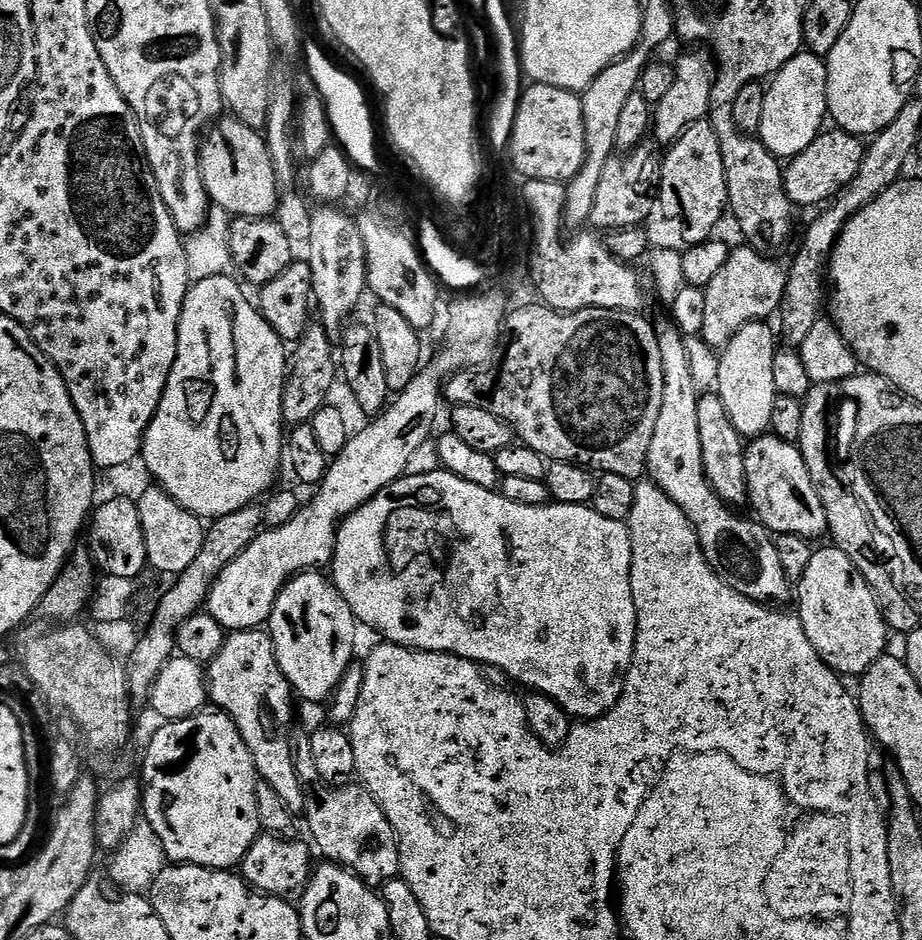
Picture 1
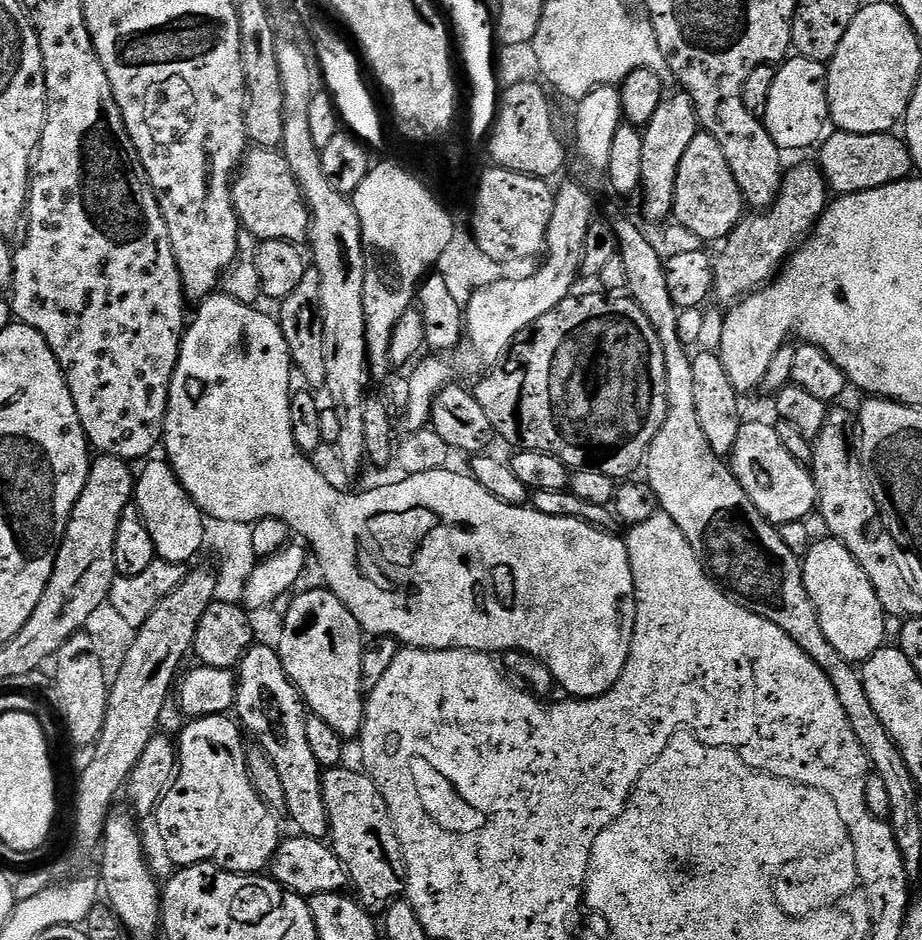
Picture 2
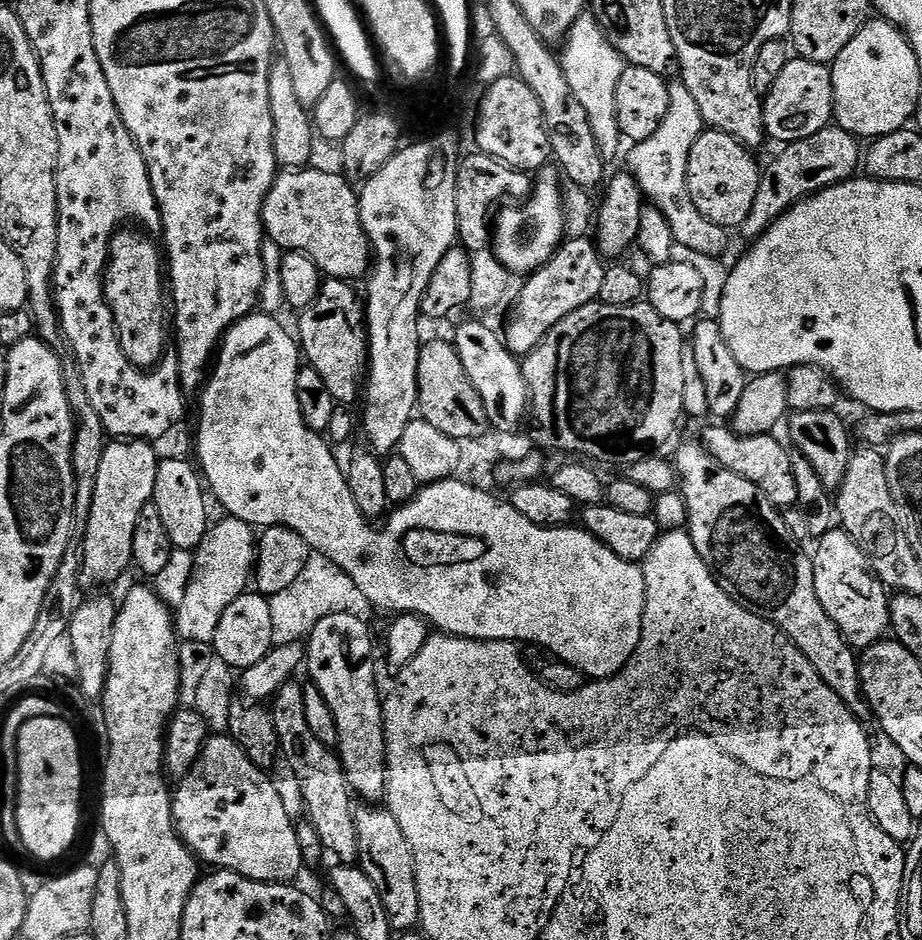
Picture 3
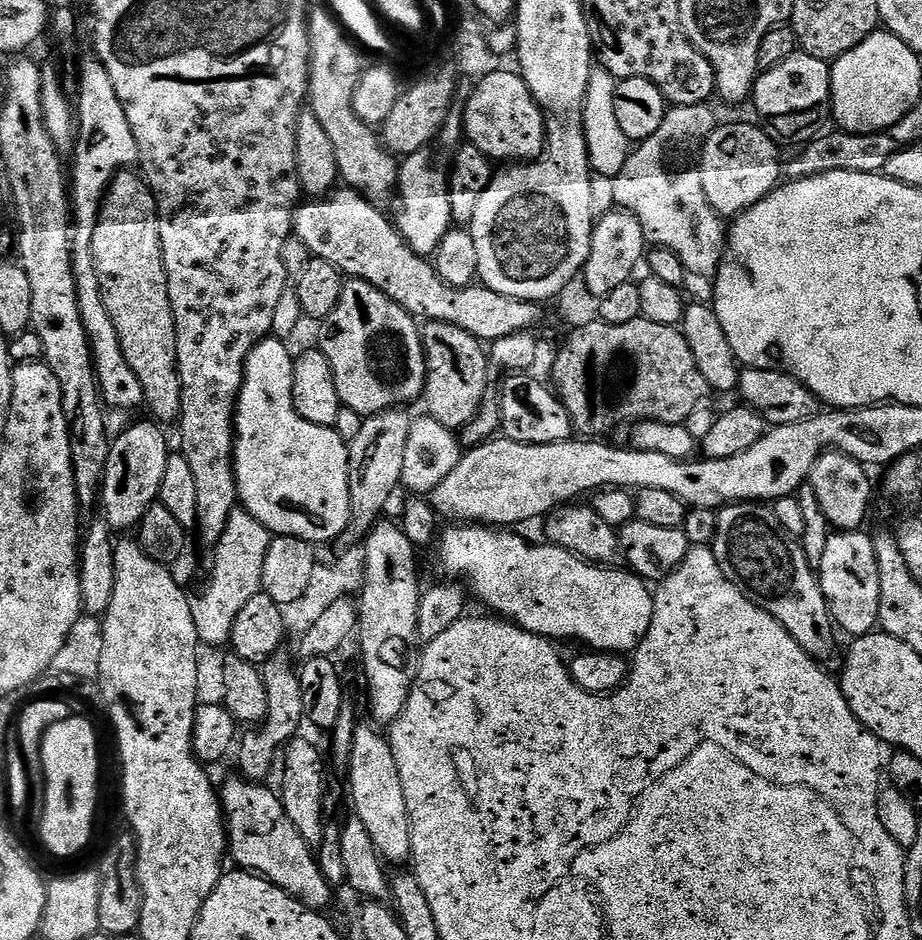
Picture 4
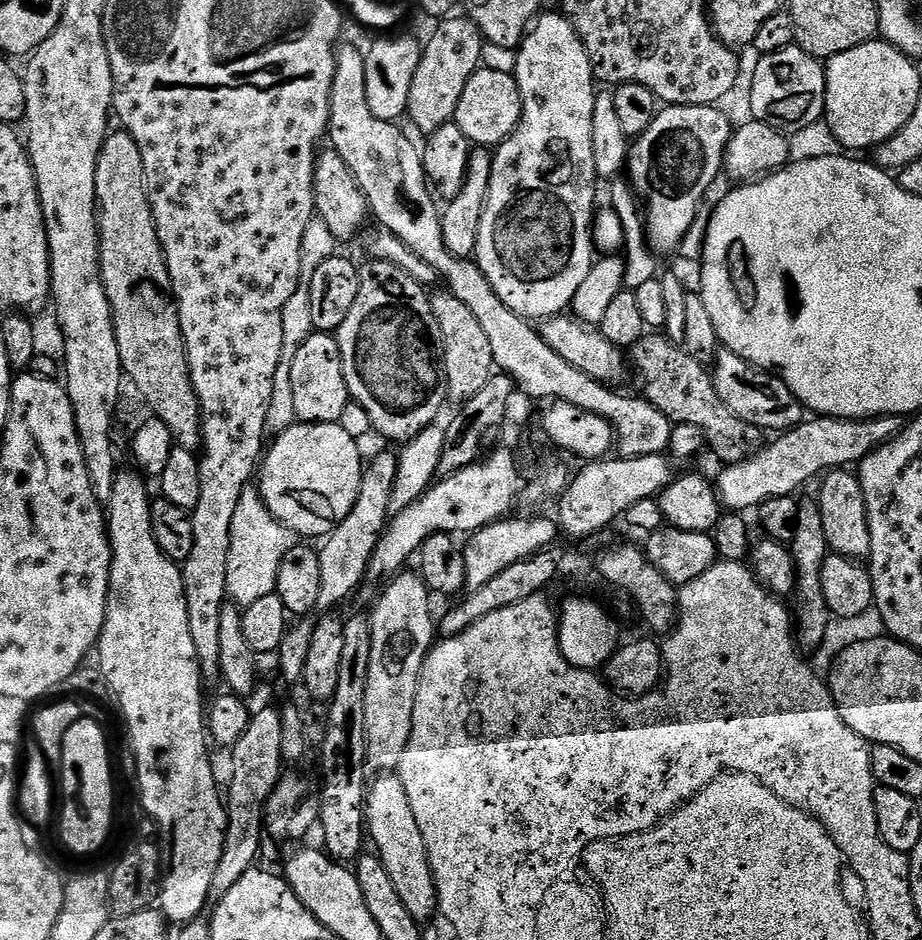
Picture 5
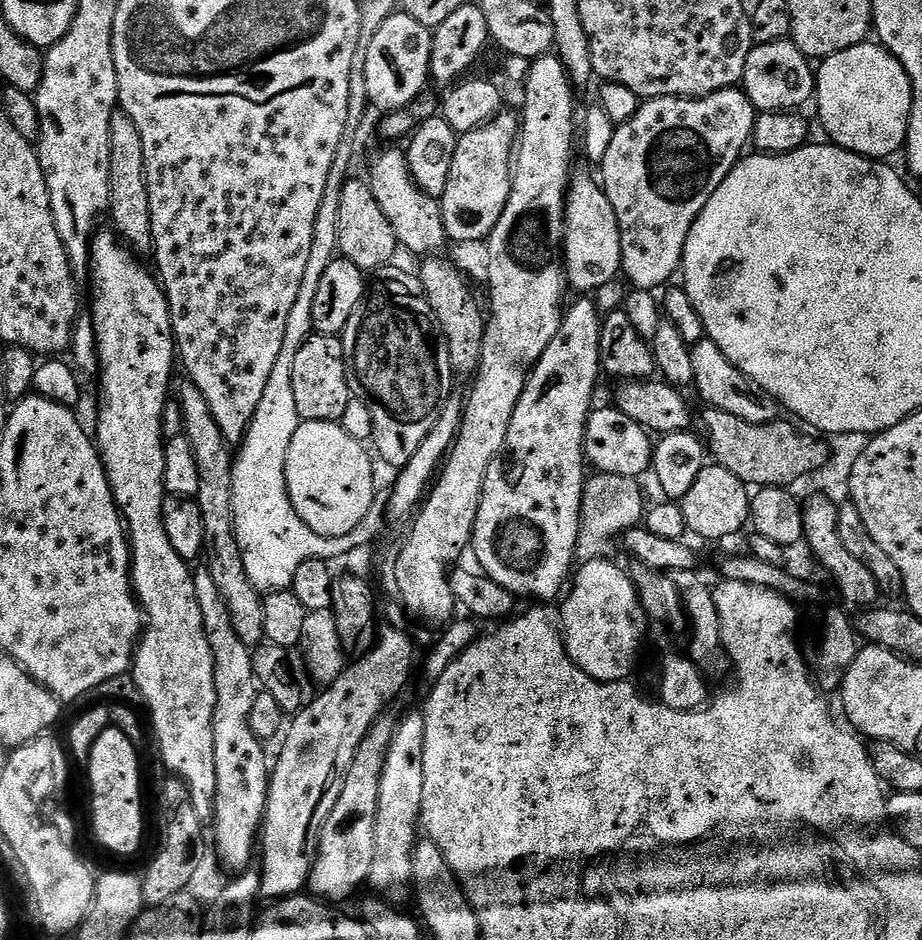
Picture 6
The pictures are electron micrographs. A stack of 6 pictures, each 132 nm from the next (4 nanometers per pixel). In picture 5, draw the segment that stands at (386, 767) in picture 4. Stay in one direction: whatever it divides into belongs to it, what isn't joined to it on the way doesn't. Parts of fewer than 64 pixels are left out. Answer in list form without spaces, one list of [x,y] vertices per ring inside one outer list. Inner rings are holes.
[[[399,775],[377,776],[380,777],[373,784],[371,781],[366,792],[367,835],[371,843],[372,840],[376,843],[375,855],[386,866],[386,874],[390,874],[390,882],[394,882],[394,890],[398,890],[398,898],[402,898],[408,913],[416,920],[428,922],[438,912],[436,883],[418,818],[414,818],[414,810],[410,810],[410,798],[406,798],[406,786],[402,786]]]

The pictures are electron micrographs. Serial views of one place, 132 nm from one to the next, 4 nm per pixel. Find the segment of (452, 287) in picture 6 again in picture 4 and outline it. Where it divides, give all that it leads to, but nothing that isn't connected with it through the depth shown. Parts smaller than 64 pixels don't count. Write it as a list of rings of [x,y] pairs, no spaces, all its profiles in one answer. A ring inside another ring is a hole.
[[[430,320],[423,325],[422,335],[428,367],[428,382],[424,386],[422,404],[428,407],[425,408],[427,415],[442,422],[442,426],[463,430],[478,414],[480,404],[489,395],[489,353],[481,340],[474,338],[474,334],[466,334],[462,326]]]

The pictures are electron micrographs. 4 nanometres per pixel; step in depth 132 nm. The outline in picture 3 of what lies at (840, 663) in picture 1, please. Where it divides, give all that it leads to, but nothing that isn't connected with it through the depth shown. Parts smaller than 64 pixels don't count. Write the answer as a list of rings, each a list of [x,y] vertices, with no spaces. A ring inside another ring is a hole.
[[[833,530],[819,537],[817,544],[820,545],[812,556],[812,569],[814,590],[818,594],[818,602],[822,602],[822,610],[826,610],[830,622],[838,626],[838,630],[853,649],[863,650],[872,644],[879,644],[890,628],[890,596],[884,583],[874,575],[866,554],[862,554],[850,534]]]

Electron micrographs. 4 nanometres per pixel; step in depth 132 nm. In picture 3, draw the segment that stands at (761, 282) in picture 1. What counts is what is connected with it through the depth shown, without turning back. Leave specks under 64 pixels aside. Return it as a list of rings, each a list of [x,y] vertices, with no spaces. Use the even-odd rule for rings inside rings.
[[[829,126],[818,130],[818,134],[810,134],[810,138],[796,140],[792,144],[784,144],[781,152],[769,162],[760,173],[758,182],[758,195],[754,197],[754,206],[746,218],[746,222],[740,225],[739,235],[745,236],[748,242],[758,239],[778,217],[788,212],[794,205],[799,204],[801,200],[808,199],[809,196],[815,196],[823,188],[832,188],[836,184],[842,184],[845,180],[853,179],[857,175],[858,169],[862,164],[862,144],[855,136],[839,126]]]

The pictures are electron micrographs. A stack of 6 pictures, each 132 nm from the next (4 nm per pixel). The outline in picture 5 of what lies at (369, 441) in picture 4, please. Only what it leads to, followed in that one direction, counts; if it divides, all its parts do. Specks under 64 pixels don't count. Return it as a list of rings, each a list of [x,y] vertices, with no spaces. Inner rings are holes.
[[[392,453],[378,455],[361,473],[358,498],[344,520],[335,525],[319,549],[321,589],[318,592],[317,611],[329,613],[342,603],[360,584],[368,573],[369,560],[373,556],[380,535],[387,527],[391,508],[393,482],[397,472],[397,457]]]

